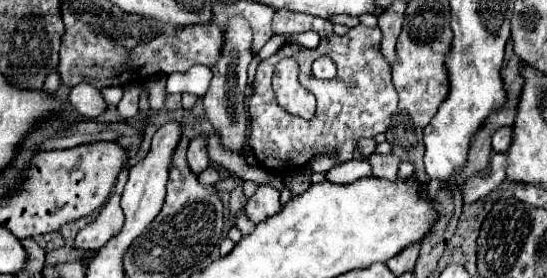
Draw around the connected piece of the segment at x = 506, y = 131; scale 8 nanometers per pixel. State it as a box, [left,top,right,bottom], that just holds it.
[493,127,511,153]

